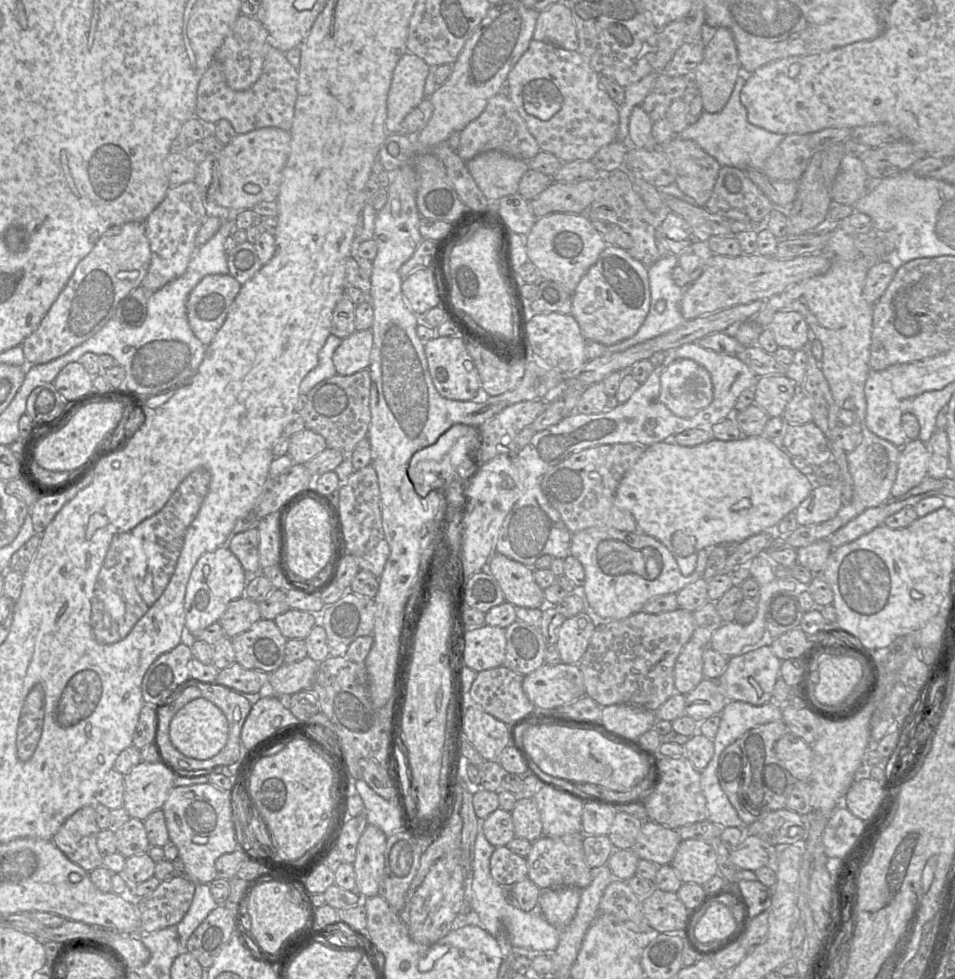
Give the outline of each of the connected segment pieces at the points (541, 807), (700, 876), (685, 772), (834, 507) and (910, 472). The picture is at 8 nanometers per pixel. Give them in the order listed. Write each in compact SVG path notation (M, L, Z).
M544 785L533 799L542 821L542 836L559 838L582 833L581 801Z
M682 840L670 865L683 883L708 882L717 874L717 855L712 846L703 840Z
M661 757L660 783L645 804L648 820L677 830L680 827L706 820L706 800L702 791L700 772L687 757Z
M840 484L815 485L811 493L795 509L798 525L819 524L833 519L842 507L842 490Z
M911 440L899 450L897 476L891 488L891 496L907 493L928 476L928 451L924 442Z

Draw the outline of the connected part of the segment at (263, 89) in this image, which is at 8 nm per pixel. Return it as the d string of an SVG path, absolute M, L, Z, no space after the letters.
M272 43L269 44L264 57L262 74L246 91L231 89L226 82L222 65L213 61L198 85L195 117L201 122L213 124L226 119L237 134L266 127L290 131L295 114L298 79L299 73L288 62L285 54Z

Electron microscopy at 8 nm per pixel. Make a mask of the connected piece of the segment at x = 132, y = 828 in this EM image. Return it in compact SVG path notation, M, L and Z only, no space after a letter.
M132 818L125 822L116 832L117 851L126 859L137 854L147 853L151 847L144 822Z

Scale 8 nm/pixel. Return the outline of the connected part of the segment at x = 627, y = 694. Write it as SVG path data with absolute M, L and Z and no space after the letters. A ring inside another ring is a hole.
M682 608L658 614L640 611L621 620L597 621L589 646L578 663L586 696L601 707L627 704L655 712L676 692L675 662L694 629L693 613Z

